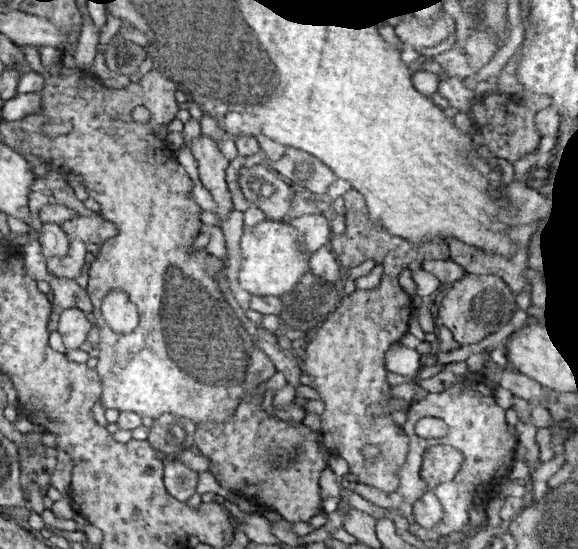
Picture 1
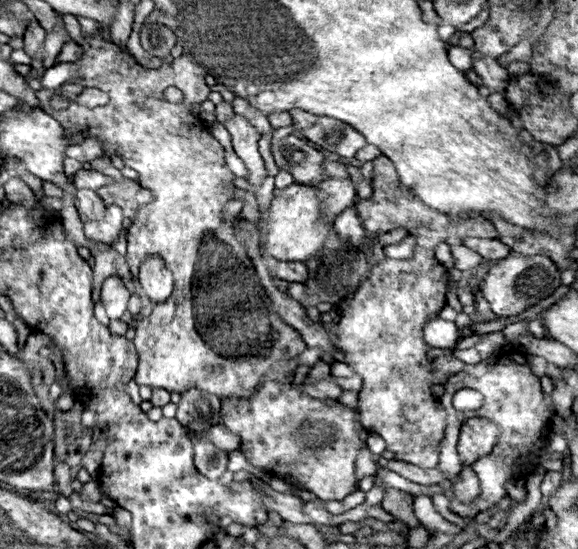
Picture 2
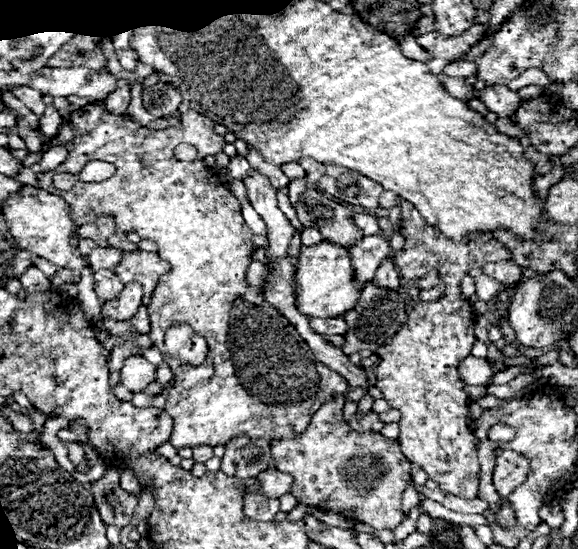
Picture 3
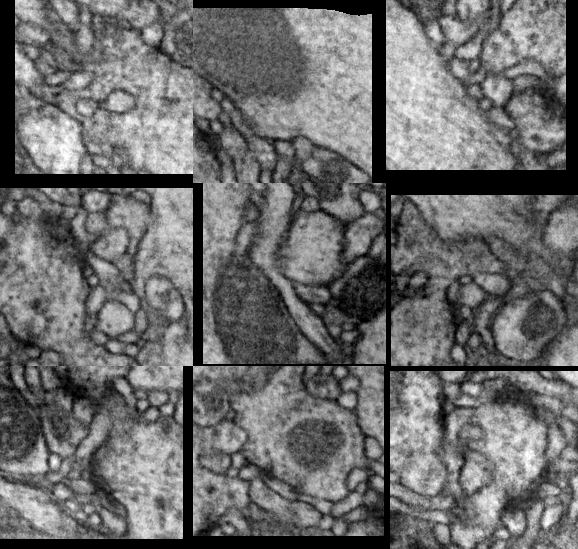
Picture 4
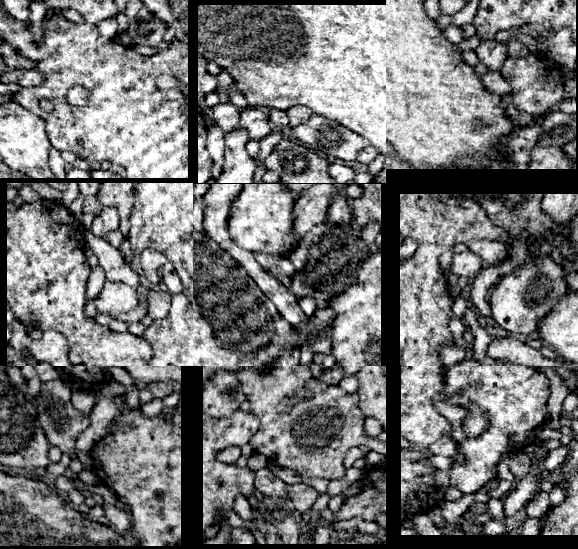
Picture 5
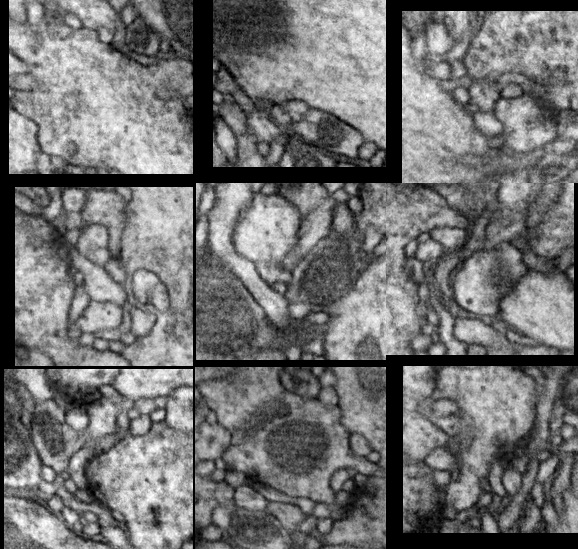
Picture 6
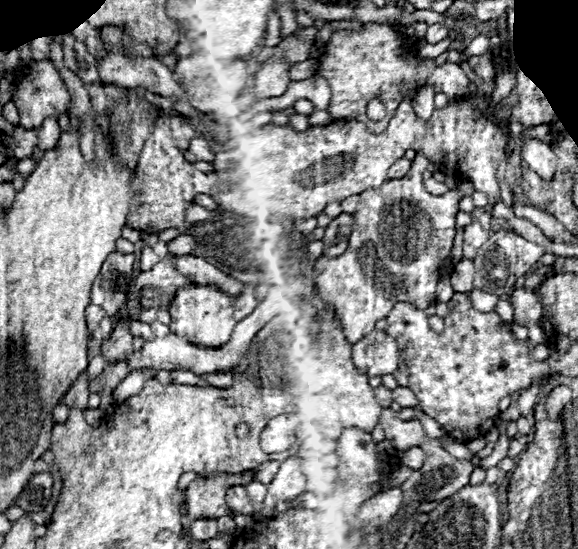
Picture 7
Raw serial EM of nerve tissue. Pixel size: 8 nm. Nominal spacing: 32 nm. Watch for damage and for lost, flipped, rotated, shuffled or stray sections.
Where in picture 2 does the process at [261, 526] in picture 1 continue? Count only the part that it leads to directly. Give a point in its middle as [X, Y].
[290, 506]

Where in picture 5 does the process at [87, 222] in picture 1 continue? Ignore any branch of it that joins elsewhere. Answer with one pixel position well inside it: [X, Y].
[114, 190]

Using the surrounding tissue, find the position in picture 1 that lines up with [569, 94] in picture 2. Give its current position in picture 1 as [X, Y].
[533, 113]

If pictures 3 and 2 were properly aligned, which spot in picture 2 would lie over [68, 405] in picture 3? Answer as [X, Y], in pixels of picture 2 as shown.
[52, 320]

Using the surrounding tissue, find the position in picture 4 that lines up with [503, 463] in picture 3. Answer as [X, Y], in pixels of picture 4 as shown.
[471, 463]

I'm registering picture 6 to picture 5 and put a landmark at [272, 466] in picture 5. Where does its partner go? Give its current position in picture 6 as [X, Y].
[253, 482]

